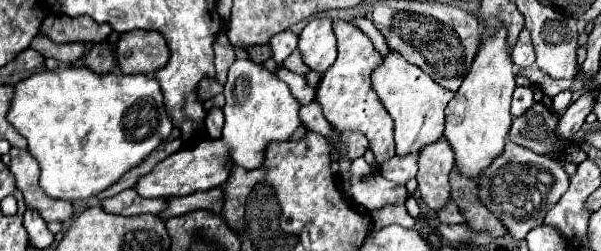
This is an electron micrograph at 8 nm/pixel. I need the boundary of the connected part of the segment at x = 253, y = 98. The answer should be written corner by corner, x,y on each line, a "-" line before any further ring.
237,59
231,65
223,95
225,127
221,137
205,139
195,147
185,147
169,155
147,177
137,181
135,191
141,197
179,197
221,187
231,175
231,165
239,165
243,169
265,167
267,145
275,139
289,139
303,125
299,119
301,103
291,95
289,87
275,79
271,71
249,59

